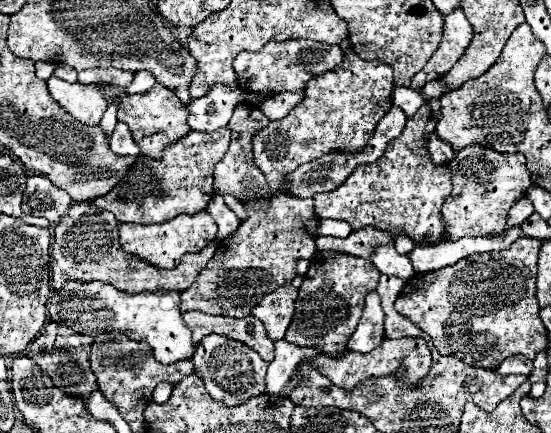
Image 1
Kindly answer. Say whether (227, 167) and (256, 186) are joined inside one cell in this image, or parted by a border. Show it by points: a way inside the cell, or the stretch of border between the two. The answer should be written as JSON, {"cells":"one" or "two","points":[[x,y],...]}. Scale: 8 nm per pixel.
{"cells":"one","points":[[240,188]]}

